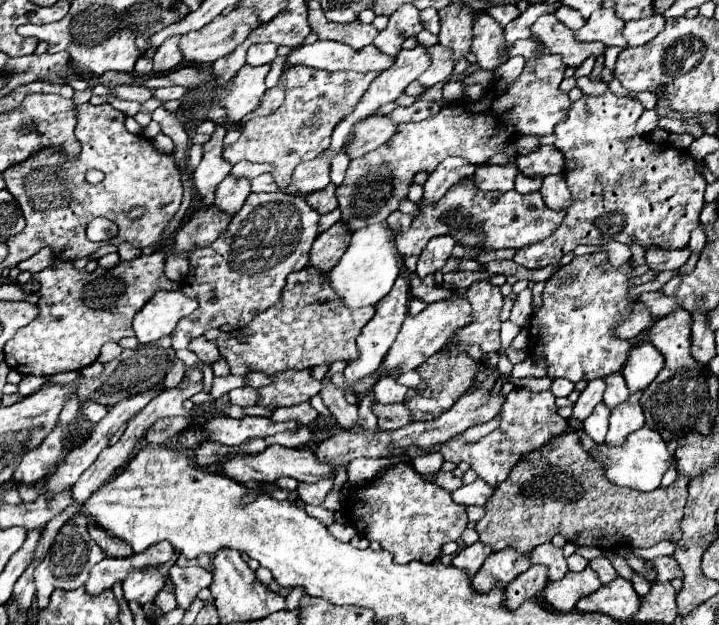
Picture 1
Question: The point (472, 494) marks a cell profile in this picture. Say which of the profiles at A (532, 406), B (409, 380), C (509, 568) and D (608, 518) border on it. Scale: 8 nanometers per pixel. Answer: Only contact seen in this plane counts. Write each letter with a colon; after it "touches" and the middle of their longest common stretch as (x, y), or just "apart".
A: touches (486, 482)
B: apart
C: apart
D: touches (490, 497)

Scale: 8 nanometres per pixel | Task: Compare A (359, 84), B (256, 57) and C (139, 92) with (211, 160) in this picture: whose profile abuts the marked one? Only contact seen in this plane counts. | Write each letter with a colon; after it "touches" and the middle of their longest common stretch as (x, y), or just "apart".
A: touches (224, 158)
B: apart
C: apart

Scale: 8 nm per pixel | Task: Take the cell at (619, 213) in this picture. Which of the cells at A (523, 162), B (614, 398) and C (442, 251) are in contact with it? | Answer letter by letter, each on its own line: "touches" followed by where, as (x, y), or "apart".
A: touches (563, 156)
B: apart
C: apart

